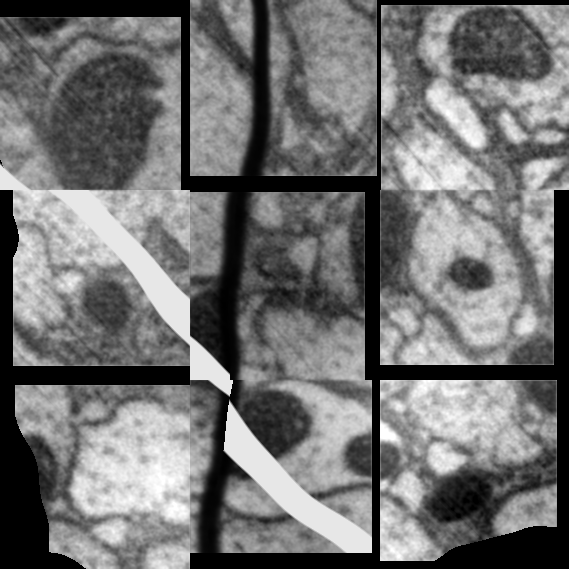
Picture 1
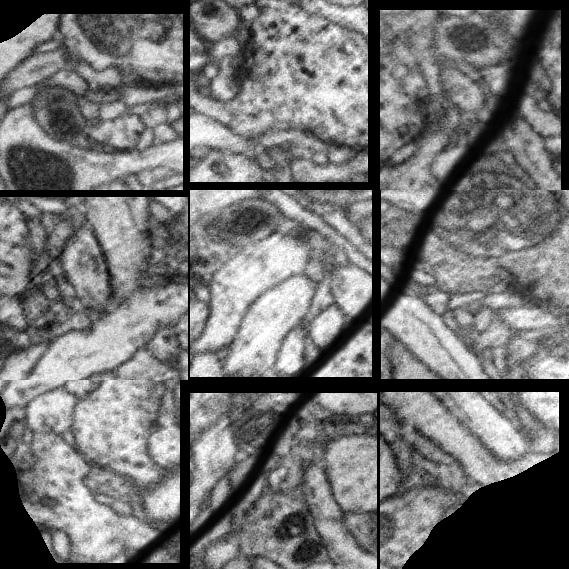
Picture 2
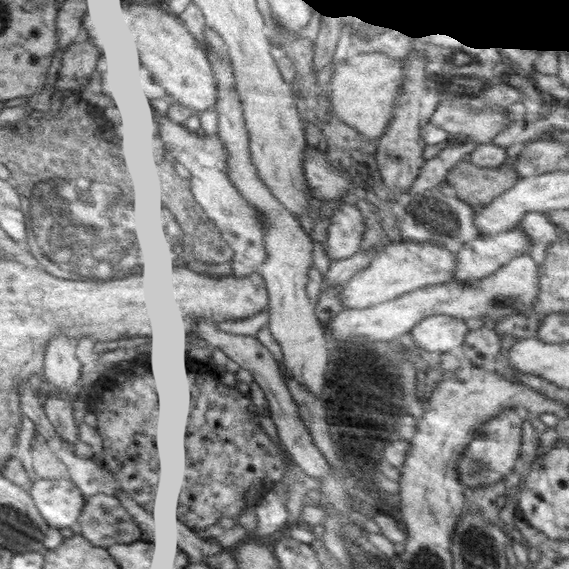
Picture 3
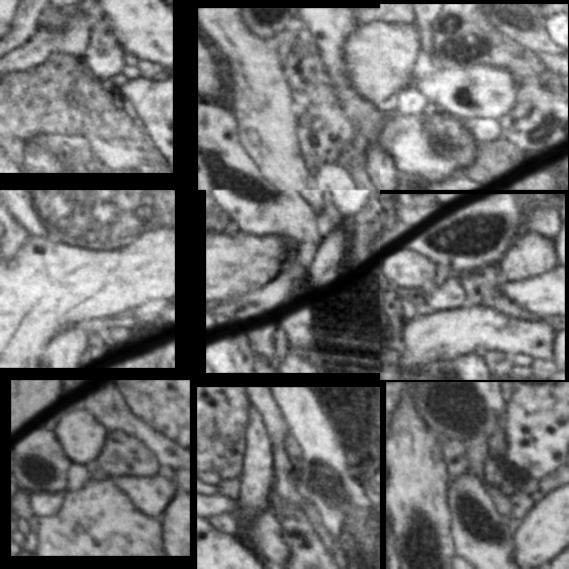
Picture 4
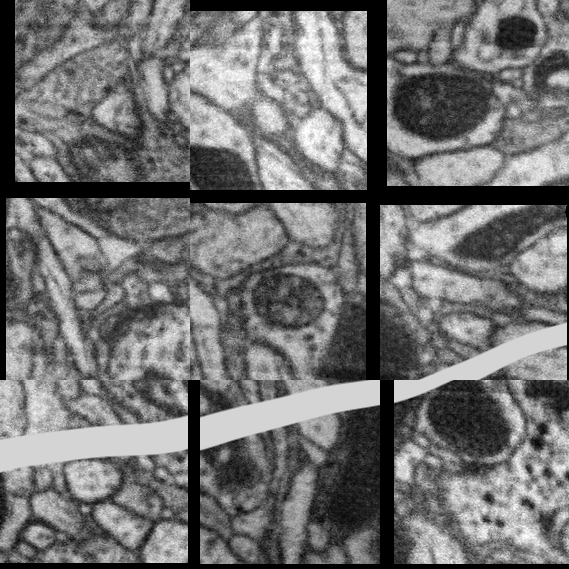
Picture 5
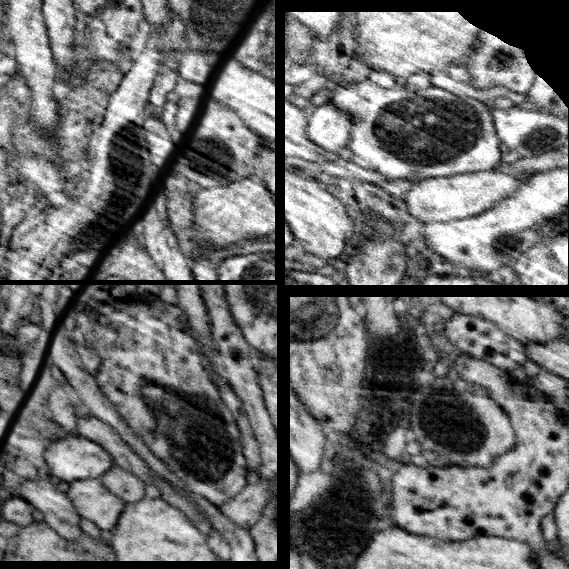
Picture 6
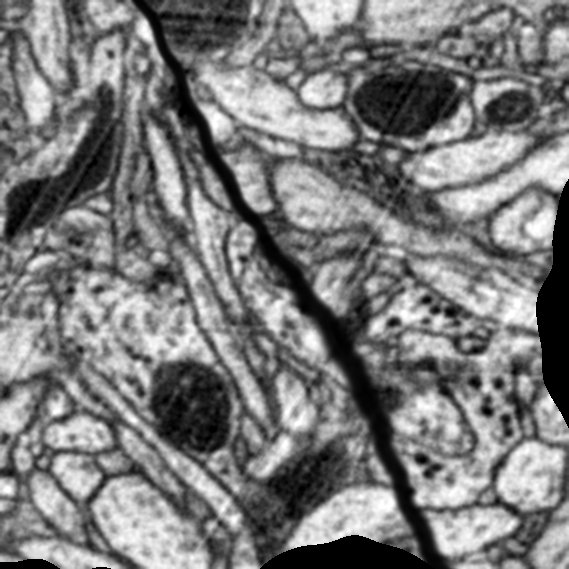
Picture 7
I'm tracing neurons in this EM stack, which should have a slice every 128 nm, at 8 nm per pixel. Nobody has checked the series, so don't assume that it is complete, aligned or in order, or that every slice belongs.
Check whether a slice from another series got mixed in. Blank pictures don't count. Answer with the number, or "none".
1

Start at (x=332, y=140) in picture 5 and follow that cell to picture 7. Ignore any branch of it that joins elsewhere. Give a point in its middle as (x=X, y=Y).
(x=327, y=90)

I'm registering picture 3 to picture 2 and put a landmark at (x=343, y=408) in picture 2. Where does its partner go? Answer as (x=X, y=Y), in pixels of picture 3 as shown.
(x=339, y=154)

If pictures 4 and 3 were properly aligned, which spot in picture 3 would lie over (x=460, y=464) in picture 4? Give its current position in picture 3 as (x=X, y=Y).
(x=473, y=526)

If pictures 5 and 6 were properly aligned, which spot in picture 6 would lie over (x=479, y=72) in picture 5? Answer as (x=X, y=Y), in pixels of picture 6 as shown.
(x=467, y=97)

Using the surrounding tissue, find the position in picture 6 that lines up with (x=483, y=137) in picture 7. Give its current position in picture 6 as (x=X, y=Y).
(x=511, y=167)

